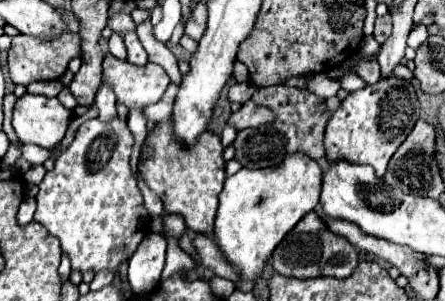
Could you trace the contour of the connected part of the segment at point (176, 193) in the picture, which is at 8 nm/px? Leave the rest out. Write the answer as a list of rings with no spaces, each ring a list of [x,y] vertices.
[[[166,121],[156,127],[148,139],[148,145],[152,149],[152,159],[142,165],[142,175],[148,181],[148,187],[162,199],[164,211],[168,215],[184,217],[184,223],[190,231],[212,237],[218,195],[226,177],[220,137],[208,131],[202,135],[202,139],[198,139],[198,147],[192,147],[190,151],[178,151],[178,147],[170,143],[170,121]]]

